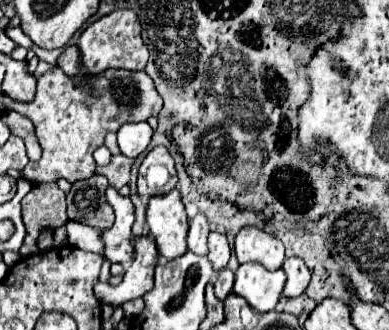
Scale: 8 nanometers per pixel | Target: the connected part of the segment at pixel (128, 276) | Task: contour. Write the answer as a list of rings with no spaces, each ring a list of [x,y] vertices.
[[[137,236],[133,240],[135,244],[135,256],[125,272],[121,284],[117,286],[105,286],[103,282],[95,284],[95,296],[101,302],[129,302],[135,298],[141,298],[145,292],[153,288],[153,270],[157,266],[157,246],[151,236]]]

